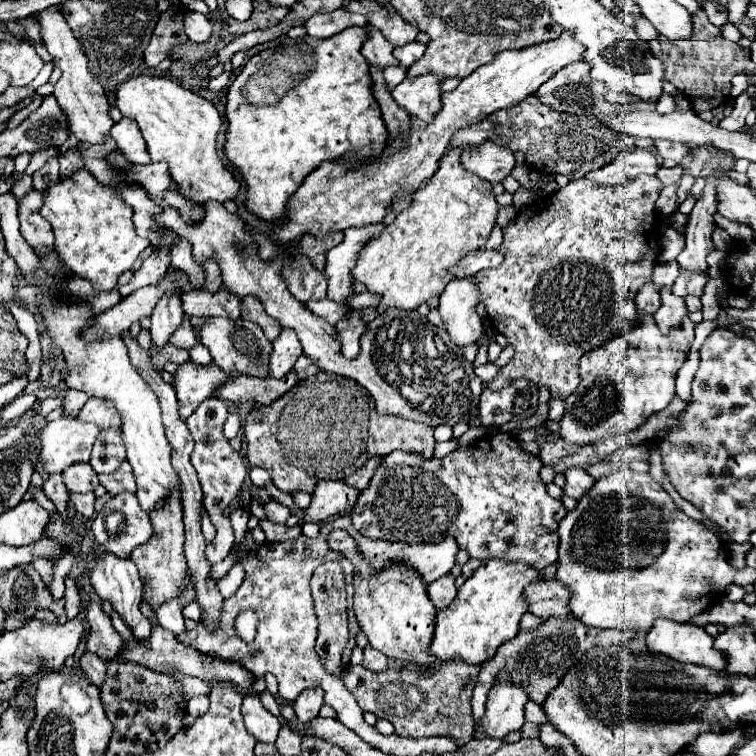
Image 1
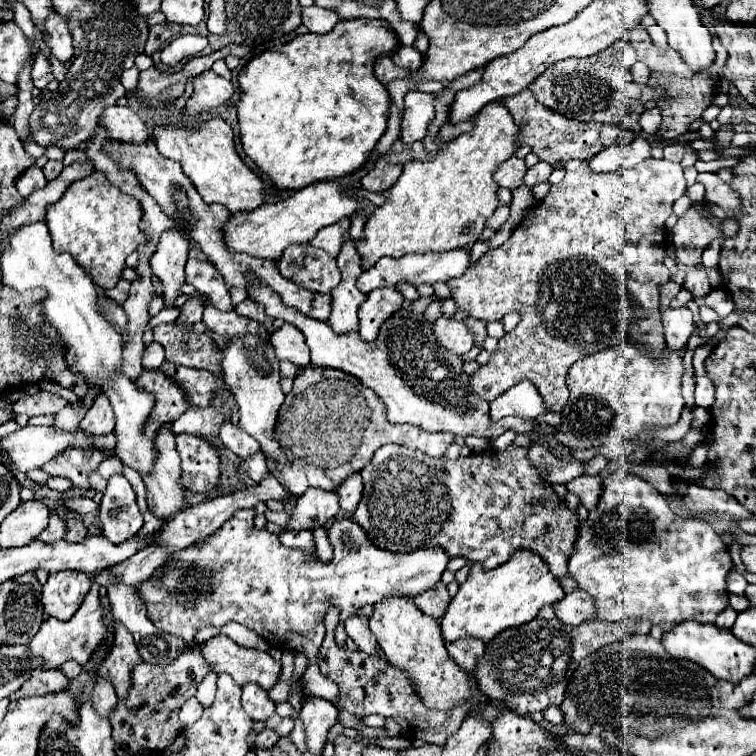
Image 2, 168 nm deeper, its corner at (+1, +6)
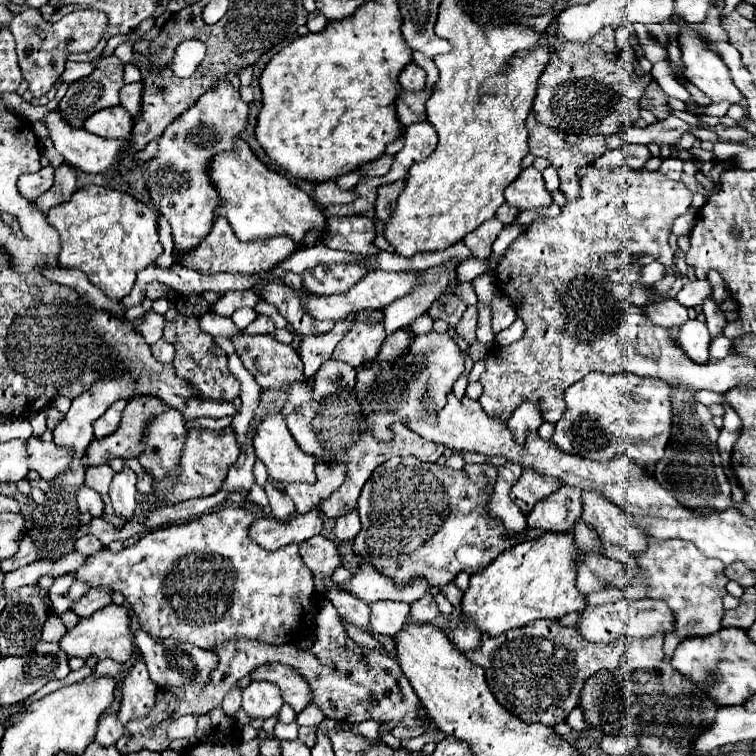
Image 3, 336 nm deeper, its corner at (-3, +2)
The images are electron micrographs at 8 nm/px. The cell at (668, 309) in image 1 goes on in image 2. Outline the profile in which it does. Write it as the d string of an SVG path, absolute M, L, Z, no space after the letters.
M688 308L662 310L662 324L666 334L666 344L674 350L684 350L690 336L694 334L694 320Z

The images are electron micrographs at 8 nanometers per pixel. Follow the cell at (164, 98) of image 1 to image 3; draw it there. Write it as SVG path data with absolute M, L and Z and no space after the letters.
M242 138L234 140L232 150L224 150L212 158L208 164L208 176L220 194L216 216L226 218L240 240L286 234L300 244L308 230L322 228L326 224L326 216L314 206L312 198L296 186L292 190L292 184L284 176L266 168Z

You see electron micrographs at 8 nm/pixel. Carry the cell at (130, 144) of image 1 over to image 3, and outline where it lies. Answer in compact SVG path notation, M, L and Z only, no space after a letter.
M122 106L100 110L98 114L92 114L84 122L84 130L88 130L90 134L96 134L100 138L120 138L120 140L132 138L132 126L134 118Z

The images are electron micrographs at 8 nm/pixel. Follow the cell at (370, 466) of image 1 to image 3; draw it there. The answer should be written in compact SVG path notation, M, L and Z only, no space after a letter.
M350 510L348 514L342 514L342 516L336 520L334 532L336 532L336 538L338 538L338 540L354 540L356 534L360 532L358 510Z

